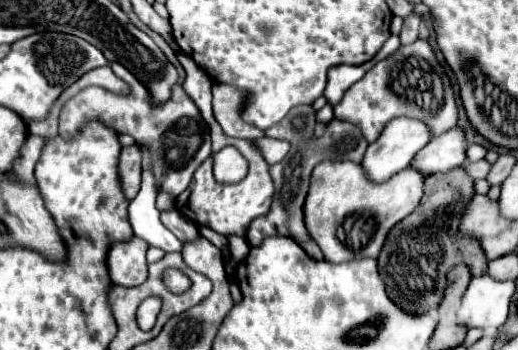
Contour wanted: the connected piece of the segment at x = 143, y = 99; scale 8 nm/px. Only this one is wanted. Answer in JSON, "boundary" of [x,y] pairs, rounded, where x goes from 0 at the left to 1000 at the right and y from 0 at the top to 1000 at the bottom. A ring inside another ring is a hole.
{"boundary":[[[220,177],[212,189],[220,211],[251,246],[251,269],[239,274],[239,269],[201,257],[193,246],[166,246],[120,303],[116,343],[112,343],[120,394],[143,389],[174,343],[197,343],[201,354],[216,360],[232,383],[259,389],[263,406],[290,406],[301,531],[309,543],[328,549],[332,560],[351,554],[363,537],[367,509],[378,491],[378,480],[409,440],[405,434],[405,366],[394,354],[382,320],[382,303],[355,263],[355,251],[340,240],[332,257],[332,286],[324,286],[309,309],[297,309],[290,303],[286,257],[274,251],[274,240],[236,183]]]}

